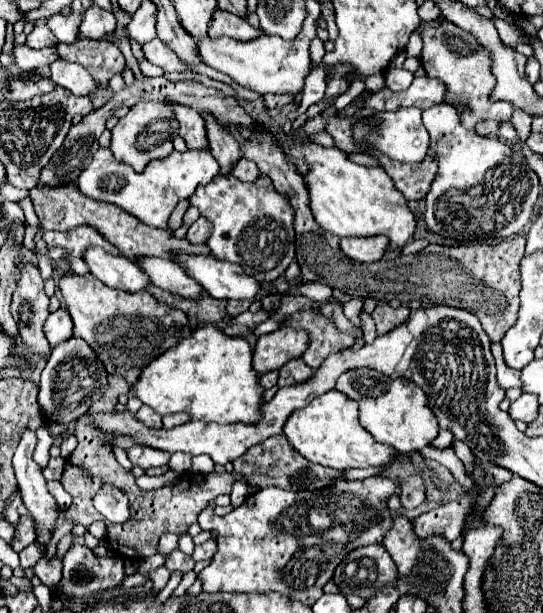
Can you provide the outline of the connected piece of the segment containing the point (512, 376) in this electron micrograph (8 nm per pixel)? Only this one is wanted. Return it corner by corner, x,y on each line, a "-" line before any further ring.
491,344
491,352
497,364
497,380
501,384
501,388
521,388
521,380
519,380
519,370
511,370
507,368
503,354
501,354
501,344

